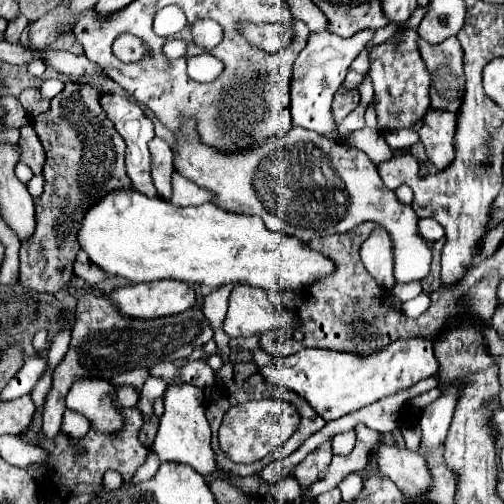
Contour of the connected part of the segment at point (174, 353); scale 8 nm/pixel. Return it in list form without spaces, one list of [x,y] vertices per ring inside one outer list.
[[[92,293],[82,295],[76,305],[76,323],[72,329],[70,349],[58,363],[58,367],[54,367],[54,381],[50,387],[50,395],[46,397],[46,407],[42,413],[44,421],[42,429],[46,437],[54,439],[60,433],[62,413],[66,409],[64,397],[66,391],[70,391],[74,379],[82,377],[110,379],[116,373],[124,373],[136,367],[150,369],[160,361],[186,359],[194,351],[194,347],[206,345],[210,339],[212,339],[212,329],[202,311],[188,309],[184,313],[166,319],[134,321],[134,319],[122,319],[106,297],[98,297]]]

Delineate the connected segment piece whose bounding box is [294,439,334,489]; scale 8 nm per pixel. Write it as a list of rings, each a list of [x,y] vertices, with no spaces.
[[[328,439],[328,441],[324,441],[322,445],[318,445],[316,451],[308,453],[306,459],[300,461],[300,463],[294,467],[294,475],[296,475],[296,479],[300,481],[302,489],[308,487],[310,483],[314,483],[314,481],[322,475],[322,471],[326,471],[326,467],[328,467],[332,455],[334,455],[334,453],[332,453],[332,443],[330,443],[330,439]]]

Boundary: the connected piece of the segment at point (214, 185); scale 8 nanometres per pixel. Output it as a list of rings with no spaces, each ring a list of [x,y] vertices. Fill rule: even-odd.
[[[192,119],[182,127],[176,169],[186,179],[214,191],[214,203],[220,209],[238,215],[258,215],[270,231],[286,233],[302,241],[346,233],[364,221],[374,221],[384,227],[392,239],[396,283],[420,281],[428,275],[432,249],[418,231],[414,209],[400,203],[396,193],[382,183],[378,169],[364,151],[320,137],[314,131],[292,127],[284,137],[274,137],[262,147],[224,155],[198,143],[198,133],[194,129],[196,123]]]

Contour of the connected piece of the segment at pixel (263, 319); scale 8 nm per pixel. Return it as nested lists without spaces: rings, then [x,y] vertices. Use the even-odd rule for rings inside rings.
[[[238,285],[230,293],[230,307],[224,321],[224,331],[228,337],[260,335],[264,331],[294,325],[296,315],[285,308],[272,305],[264,289]]]

